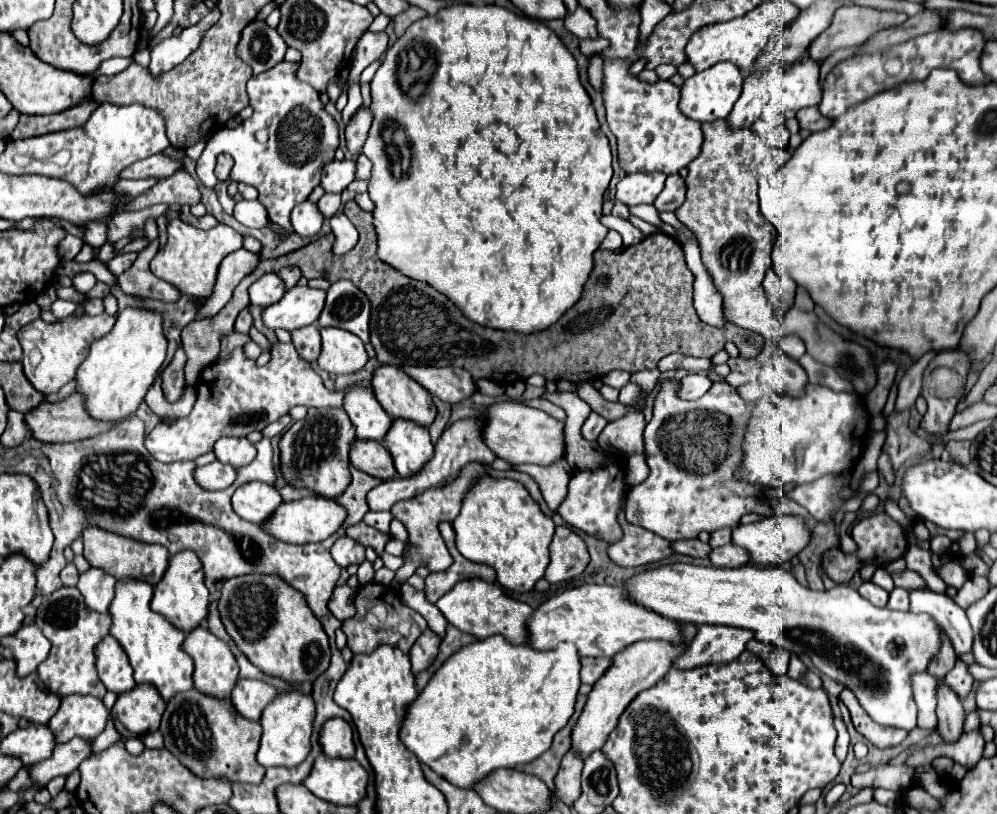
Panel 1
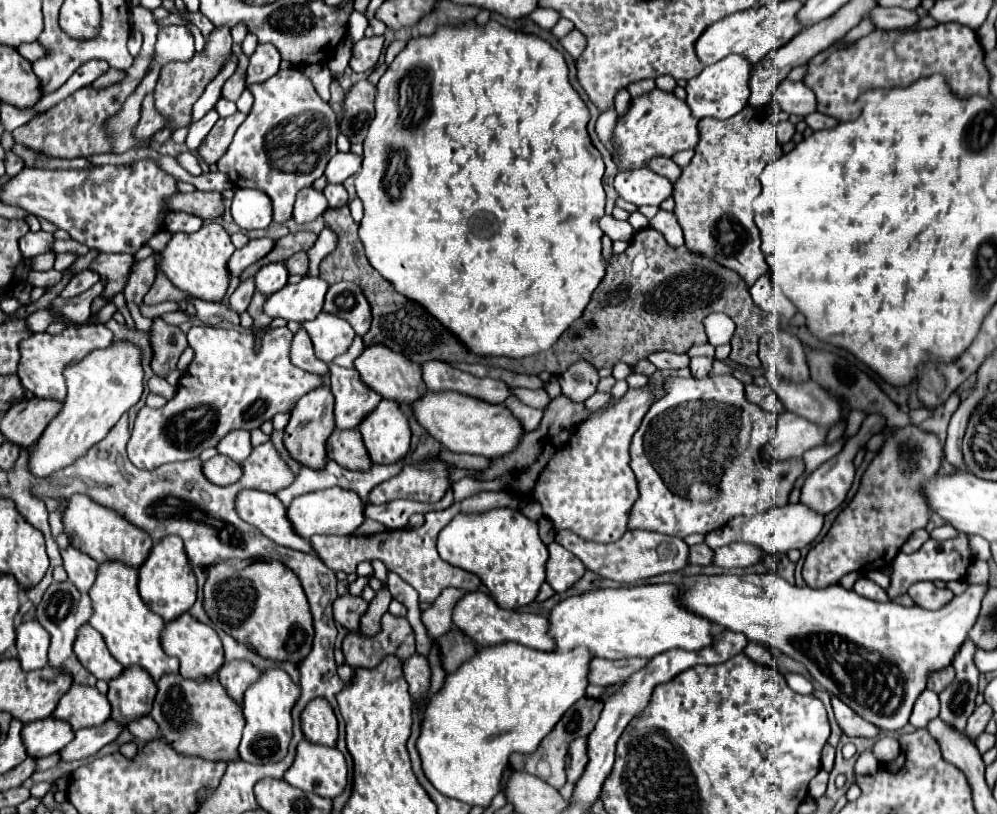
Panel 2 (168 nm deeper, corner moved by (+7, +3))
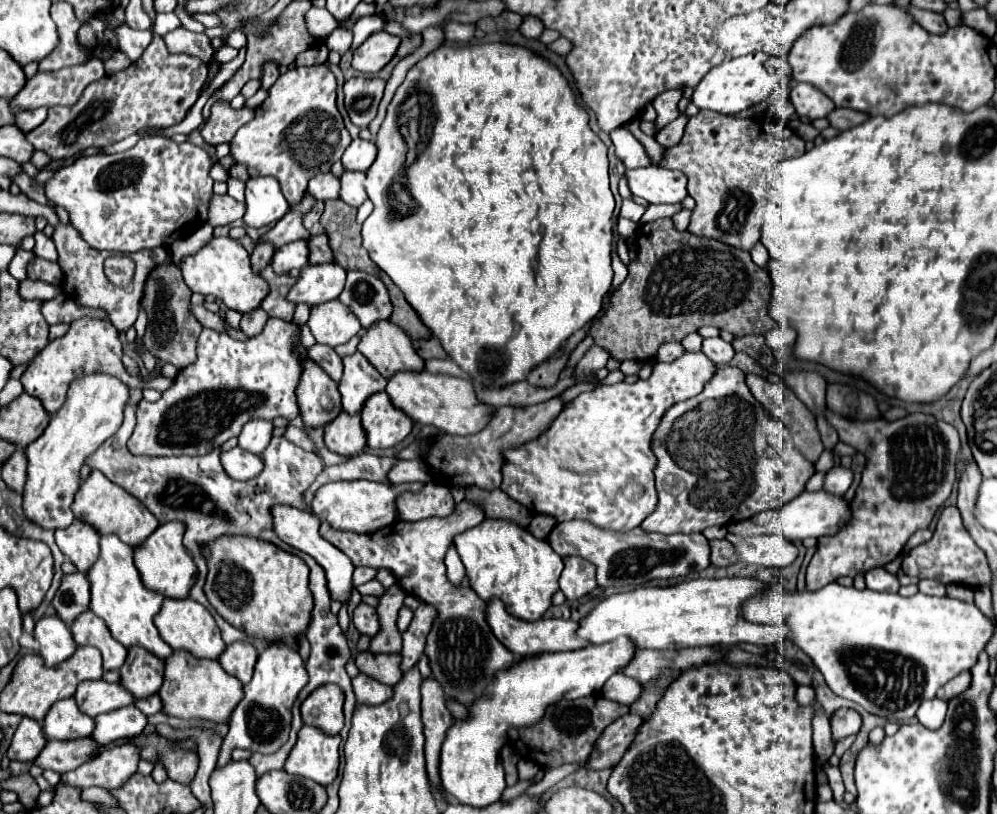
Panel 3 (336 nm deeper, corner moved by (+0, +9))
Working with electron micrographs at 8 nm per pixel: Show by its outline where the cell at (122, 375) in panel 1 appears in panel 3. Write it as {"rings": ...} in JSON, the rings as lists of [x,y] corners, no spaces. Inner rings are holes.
{"rings":[[[93,373],[93,375],[83,375],[81,379],[75,379],[71,383],[71,387],[67,391],[67,401],[51,417],[43,435],[25,447],[29,467],[27,467],[27,483],[25,483],[25,491],[23,491],[23,509],[31,521],[39,523],[43,529],[65,529],[73,523],[75,517],[71,513],[71,503],[79,489],[79,469],[81,469],[83,461],[93,451],[97,451],[97,447],[121,427],[123,409],[125,409],[127,401],[129,401],[129,385],[123,383],[121,379],[117,379],[115,375]]]}

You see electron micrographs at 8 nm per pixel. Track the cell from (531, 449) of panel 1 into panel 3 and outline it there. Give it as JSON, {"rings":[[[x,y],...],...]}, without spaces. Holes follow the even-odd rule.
{"rings":[[[401,371],[389,379],[385,391],[393,399],[393,403],[401,411],[405,411],[413,421],[437,427],[439,431],[449,435],[473,435],[481,431],[483,427],[489,425],[489,419],[493,417],[495,411],[493,405],[481,403],[477,399],[477,393],[469,381],[451,375],[433,375],[427,371],[421,373]]]}

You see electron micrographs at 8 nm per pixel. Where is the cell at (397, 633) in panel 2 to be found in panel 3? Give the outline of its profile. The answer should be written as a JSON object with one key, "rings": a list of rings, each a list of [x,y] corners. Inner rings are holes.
{"rings":[[[361,651],[361,653],[355,653],[355,663],[361,673],[385,685],[393,685],[401,679],[401,653]]]}

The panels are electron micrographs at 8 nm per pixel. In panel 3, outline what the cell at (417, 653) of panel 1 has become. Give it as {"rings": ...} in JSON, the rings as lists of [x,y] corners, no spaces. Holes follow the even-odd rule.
{"rings":[[[427,677],[421,683],[421,713],[423,713],[423,735],[425,735],[425,759],[427,773],[433,785],[439,783],[439,749],[445,739],[445,731],[453,723],[453,715],[445,707],[445,695],[437,679]]]}

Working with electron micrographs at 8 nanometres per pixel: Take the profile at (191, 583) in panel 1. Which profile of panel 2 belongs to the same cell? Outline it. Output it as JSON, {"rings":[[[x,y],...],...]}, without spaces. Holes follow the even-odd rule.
{"rings":[[[166,535],[150,549],[150,555],[138,567],[138,591],[142,601],[164,621],[176,619],[178,613],[186,613],[194,605],[196,577],[192,573],[192,567],[182,547],[182,539],[178,535]]]}

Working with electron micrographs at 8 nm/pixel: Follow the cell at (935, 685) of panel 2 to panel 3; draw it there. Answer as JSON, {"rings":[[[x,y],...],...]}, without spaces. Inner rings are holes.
{"rings":[[[963,671],[961,675],[953,677],[945,687],[941,687],[941,691],[937,691],[937,695],[943,697],[945,701],[949,701],[951,697],[959,695],[961,691],[965,691],[969,687],[969,683],[971,683],[971,673],[969,671]]]}

